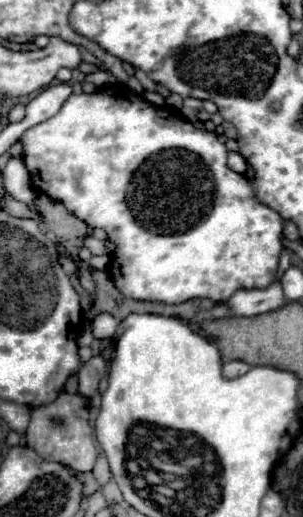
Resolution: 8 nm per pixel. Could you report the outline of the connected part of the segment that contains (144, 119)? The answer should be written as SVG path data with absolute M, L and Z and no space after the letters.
M105 88L95 94L71 94L67 98L67 102L63 104L63 108L53 118L29 128L21 136L21 142L23 142L23 162L31 174L33 186L37 188L37 176L39 176L39 188L47 196L63 202L65 208L69 210L69 214L75 214L79 220L87 222L87 226L101 228L107 232L107 238L115 244L109 274L125 298L163 302L163 304L181 304L181 302L187 302L193 298L209 298L209 300L221 304L239 288L265 288L271 282L275 282L275 274L279 268L279 256L283 250L283 244L281 244L283 218L275 210L257 202L257 198L243 174L229 170L227 148L223 142L217 140L215 134L197 130L189 120L167 114L165 108L147 106L147 102L141 96Z

